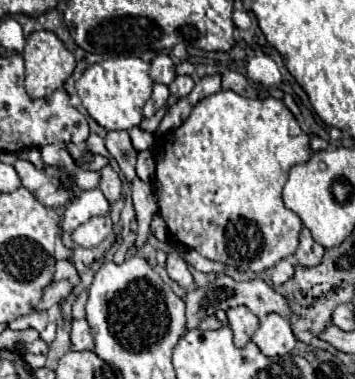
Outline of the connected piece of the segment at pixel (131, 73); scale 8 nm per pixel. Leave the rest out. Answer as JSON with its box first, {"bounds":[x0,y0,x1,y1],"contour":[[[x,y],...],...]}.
{"bounds":[76,56,152,130],"contour":[[[111,56],[84,70],[76,92],[88,114],[106,130],[130,130],[142,120],[142,106],[152,96],[150,64],[136,56]]]}

